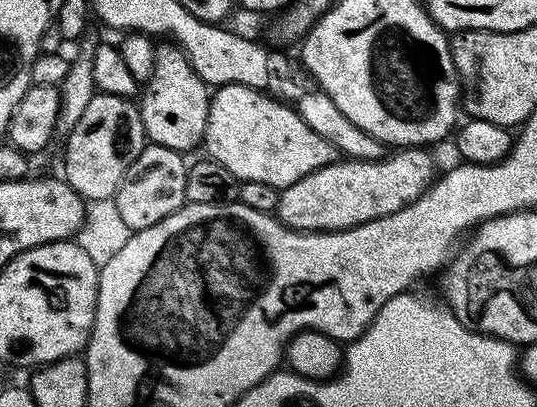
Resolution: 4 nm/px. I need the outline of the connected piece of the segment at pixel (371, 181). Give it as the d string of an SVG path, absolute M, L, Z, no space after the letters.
M418 147L396 151L396 156L387 154L382 160L336 159L280 191L277 219L298 232L344 232L347 228L393 214L415 201L436 179L435 160L427 152L430 151Z

